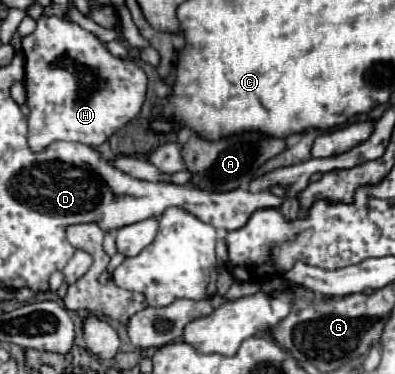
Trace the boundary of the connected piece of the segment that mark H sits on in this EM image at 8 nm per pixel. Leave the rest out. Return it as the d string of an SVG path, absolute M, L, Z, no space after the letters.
M40 17L38 19L38 25L34 29L34 33L22 37L22 53L26 55L26 79L24 79L24 85L26 85L26 93L28 93L28 99L26 99L26 105L30 109L30 117L28 117L28 145L34 153L40 153L44 151L48 145L52 145L54 141L76 141L76 143L84 143L84 145L92 145L92 147L98 147L102 145L104 141L110 139L110 135L114 135L120 127L124 127L128 121L136 119L138 113L142 111L142 105L144 105L144 99L146 99L146 85L148 85L148 79L146 79L146 73L134 63L134 61L122 61L118 57L114 57L108 49L104 49L102 41L92 35L90 31L82 29L80 25L76 25L74 21L66 21L66 19L60 19L60 17Z

